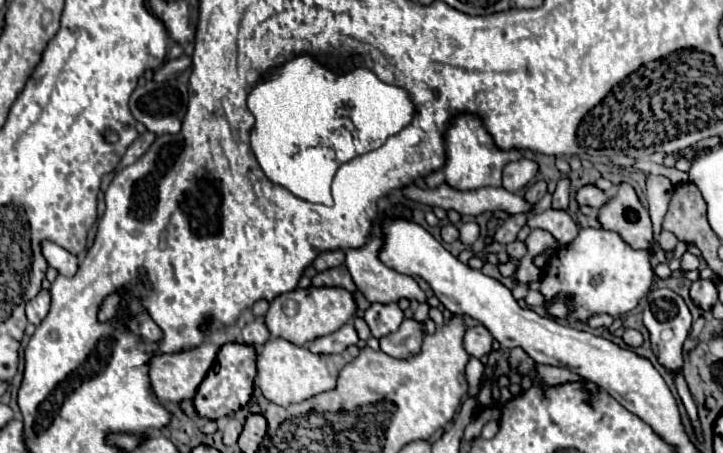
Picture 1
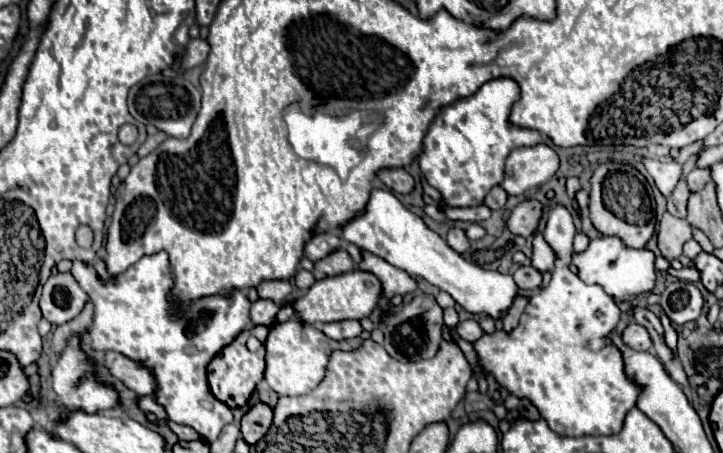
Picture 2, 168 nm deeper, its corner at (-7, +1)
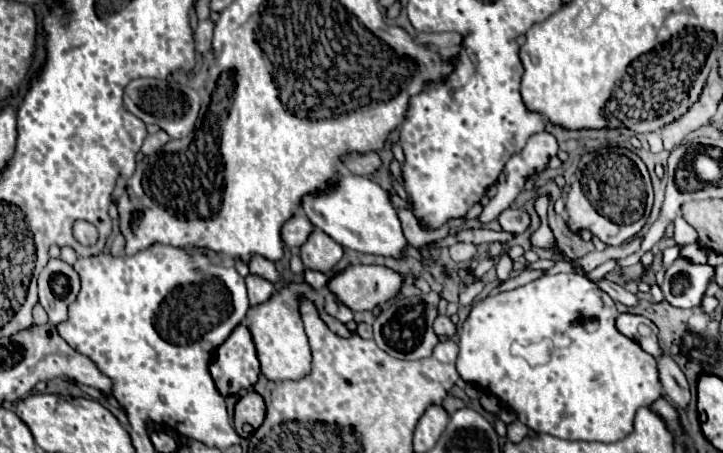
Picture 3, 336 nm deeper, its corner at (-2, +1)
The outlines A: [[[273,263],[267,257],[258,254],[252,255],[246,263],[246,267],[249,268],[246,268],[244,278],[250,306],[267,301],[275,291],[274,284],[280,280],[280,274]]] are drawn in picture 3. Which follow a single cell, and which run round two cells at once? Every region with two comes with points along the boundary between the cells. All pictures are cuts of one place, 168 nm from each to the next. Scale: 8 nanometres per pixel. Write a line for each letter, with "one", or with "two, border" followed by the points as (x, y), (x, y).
A: two, border (247, 272), (250, 271), (263, 276), (274, 283)

